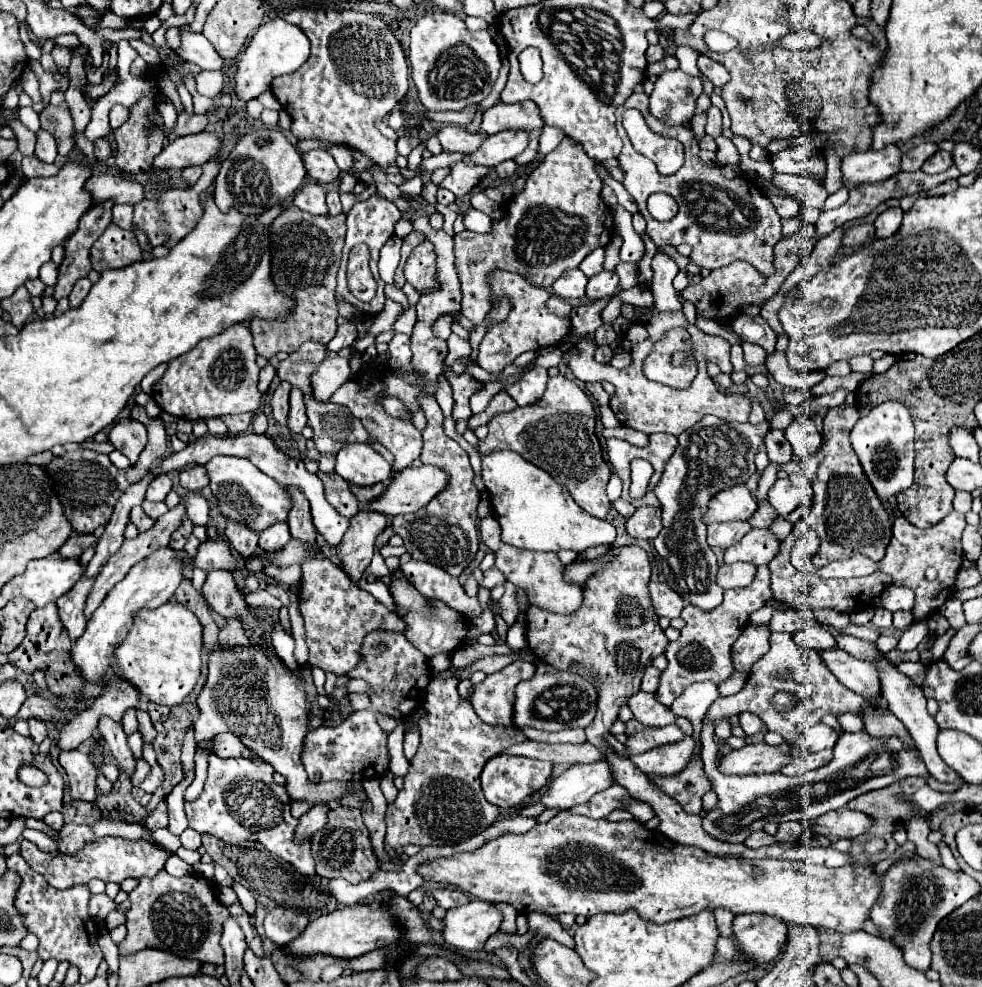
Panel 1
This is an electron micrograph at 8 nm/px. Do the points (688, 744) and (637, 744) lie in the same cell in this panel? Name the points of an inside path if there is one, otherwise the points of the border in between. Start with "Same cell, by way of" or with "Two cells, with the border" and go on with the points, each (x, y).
Two cells, with the border (629, 756), (642, 754), (662, 745), (679, 743), (688, 735)

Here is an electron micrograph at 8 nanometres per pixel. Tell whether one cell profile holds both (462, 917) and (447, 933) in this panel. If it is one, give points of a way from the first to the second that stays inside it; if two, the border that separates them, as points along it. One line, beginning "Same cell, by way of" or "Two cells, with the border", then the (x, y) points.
Same cell, by way of (458, 929)

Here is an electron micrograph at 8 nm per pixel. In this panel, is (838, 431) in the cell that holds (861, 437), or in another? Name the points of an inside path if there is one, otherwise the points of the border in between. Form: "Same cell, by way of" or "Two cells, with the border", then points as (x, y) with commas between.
Two cells, with the border (859, 416), (858, 422), (854, 425), (849, 438), (858, 456), (860, 465), (868, 481), (872, 484), (878, 499), (887, 505)

